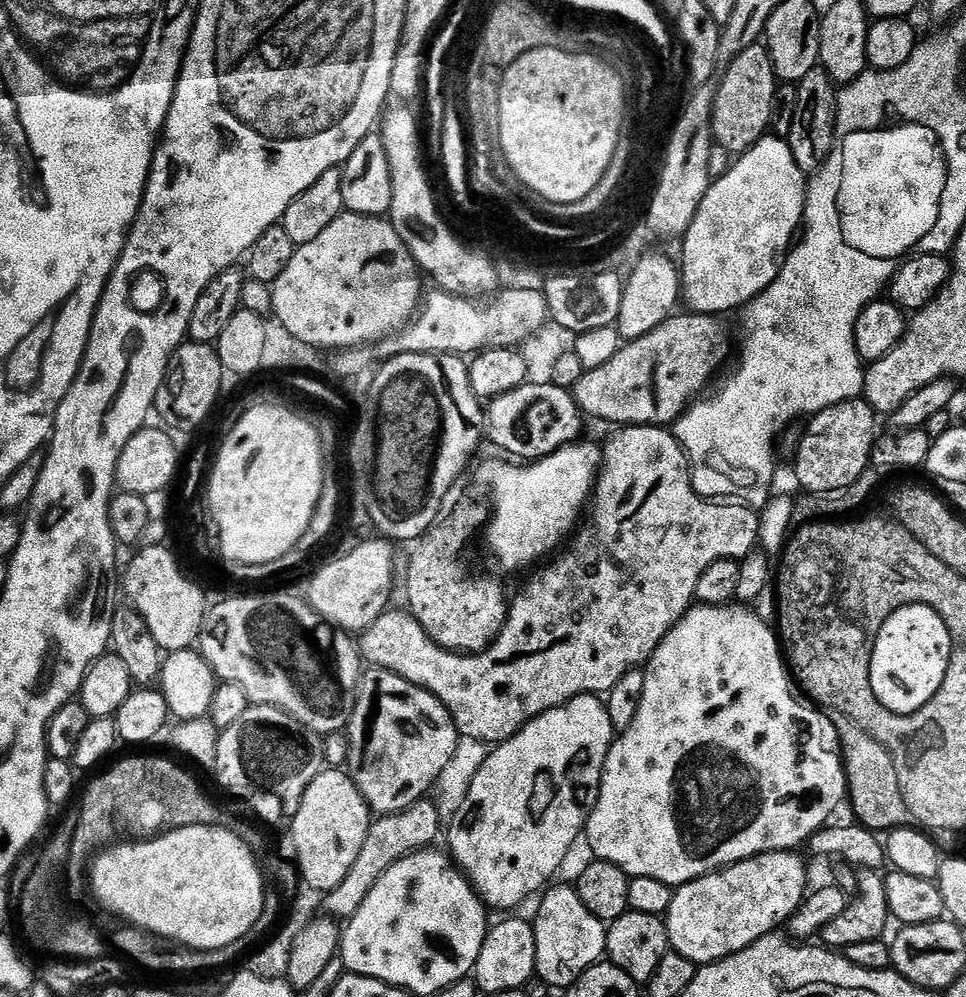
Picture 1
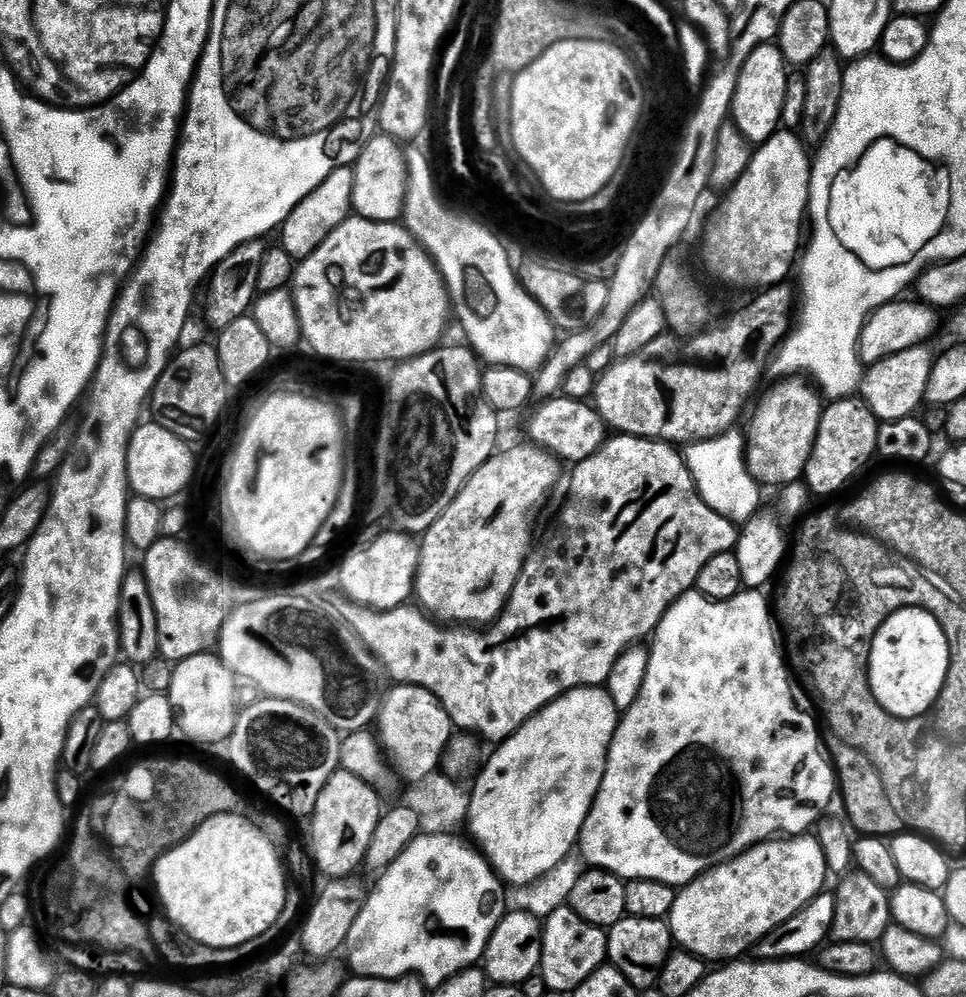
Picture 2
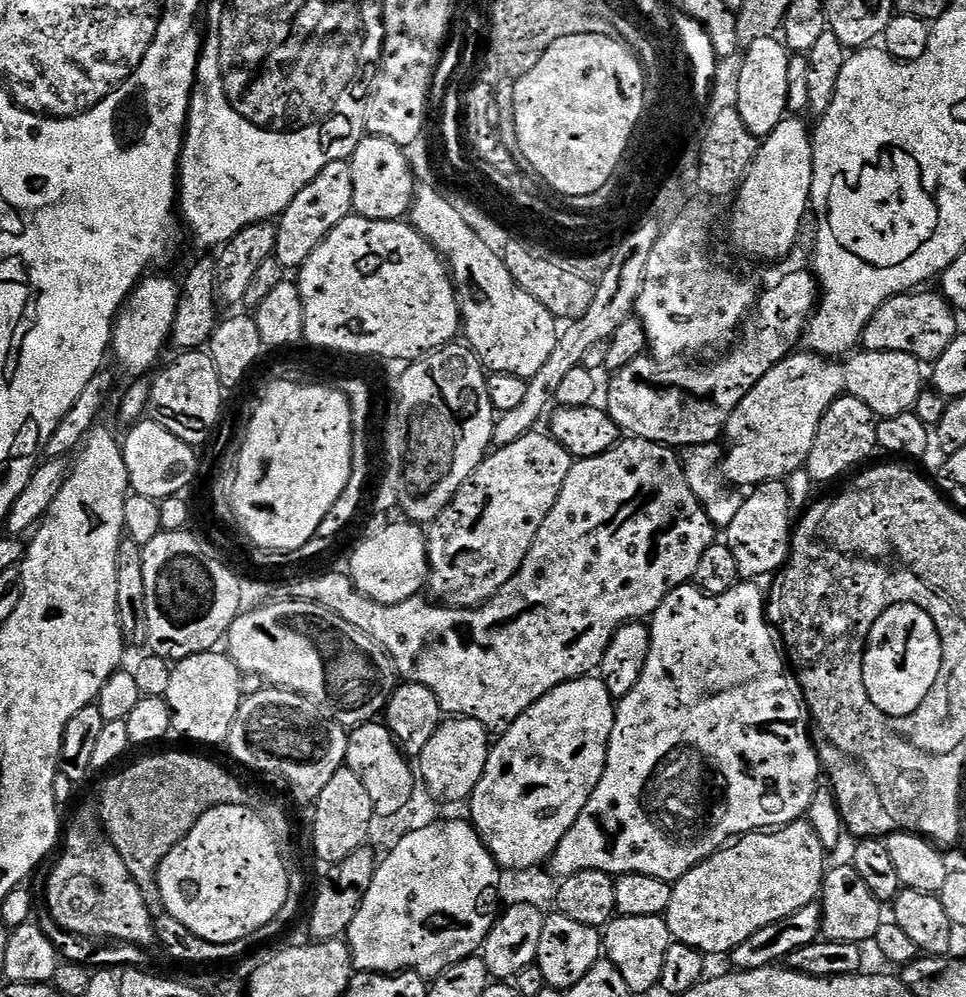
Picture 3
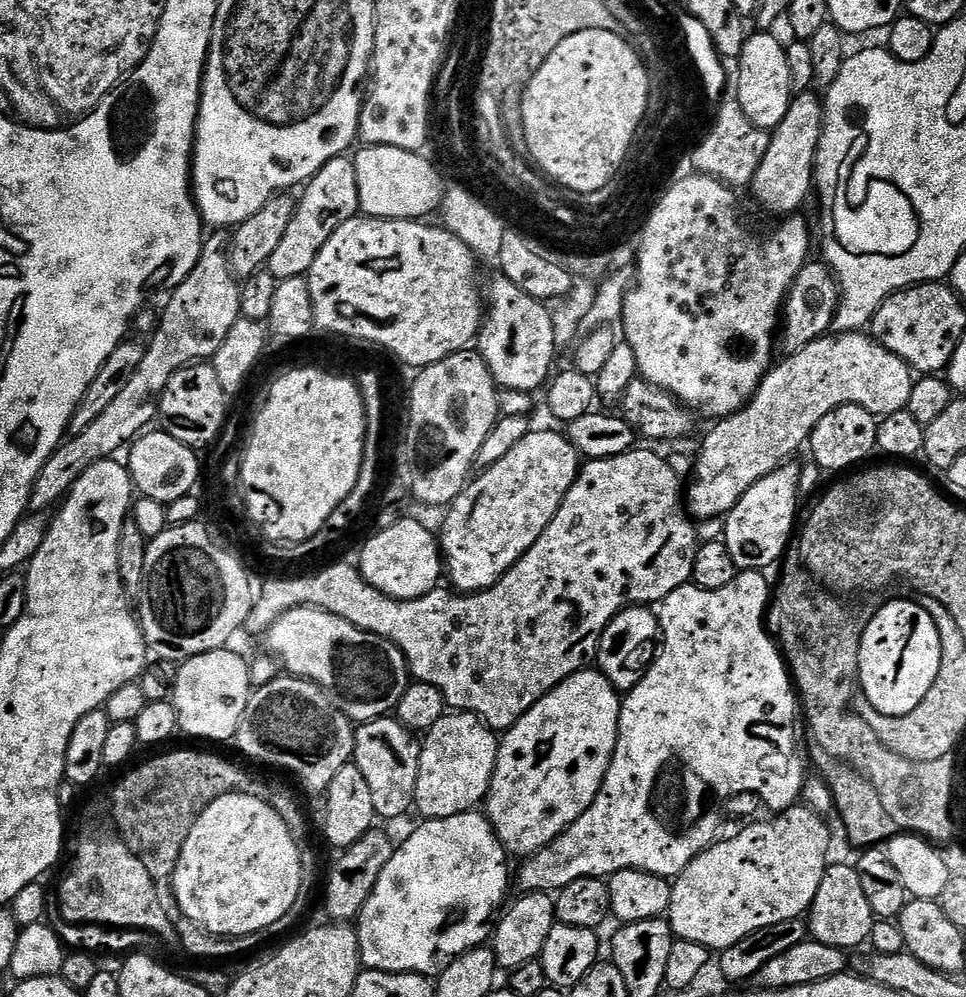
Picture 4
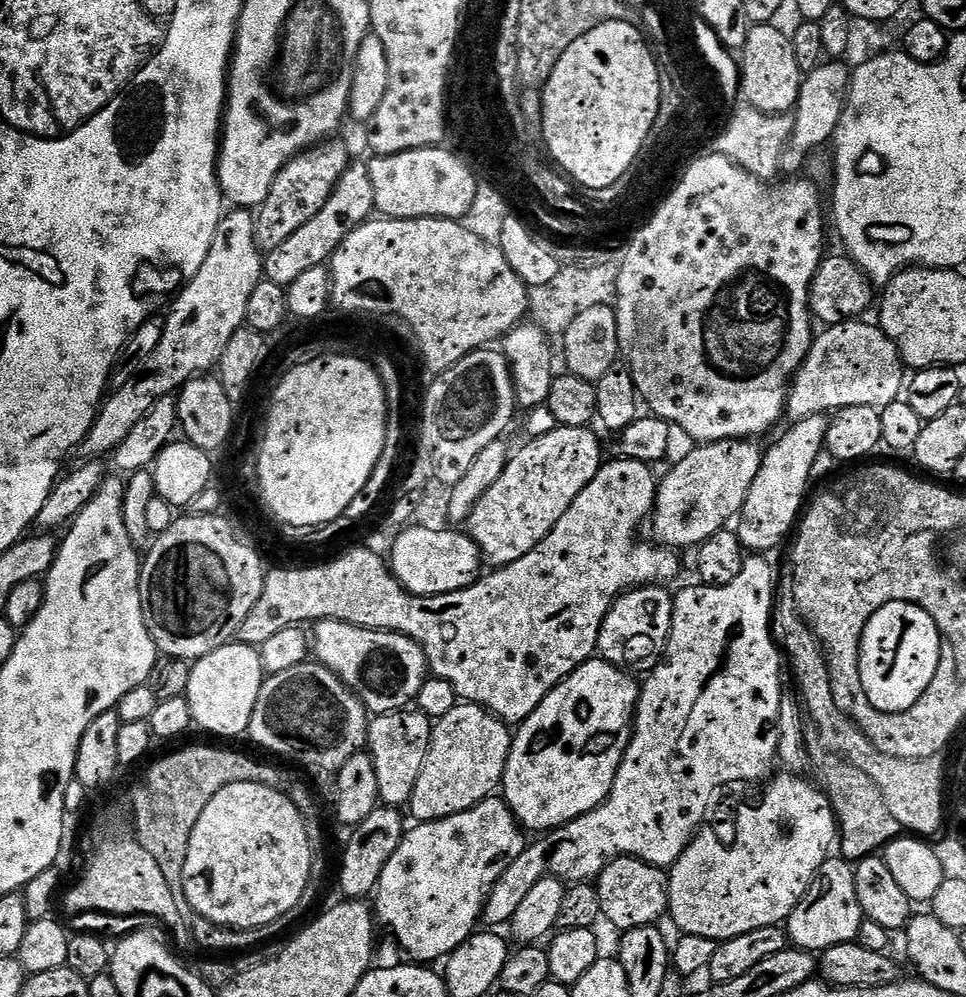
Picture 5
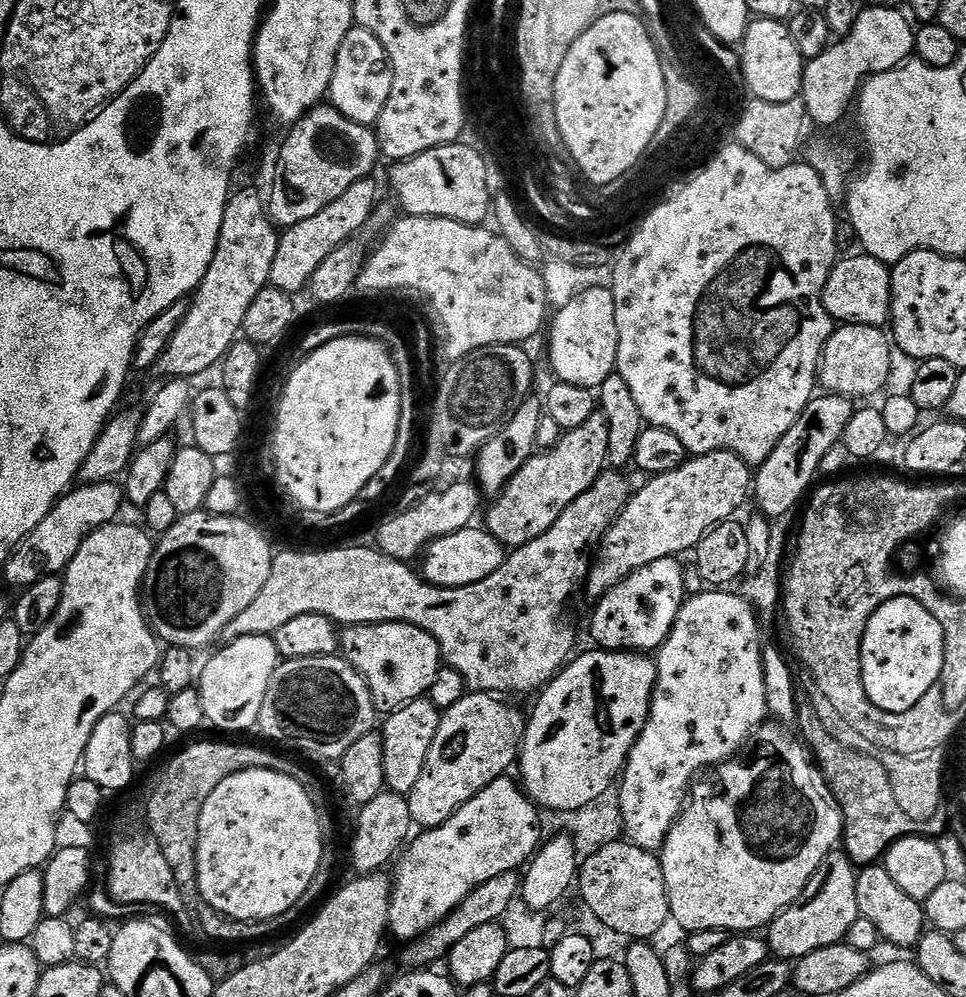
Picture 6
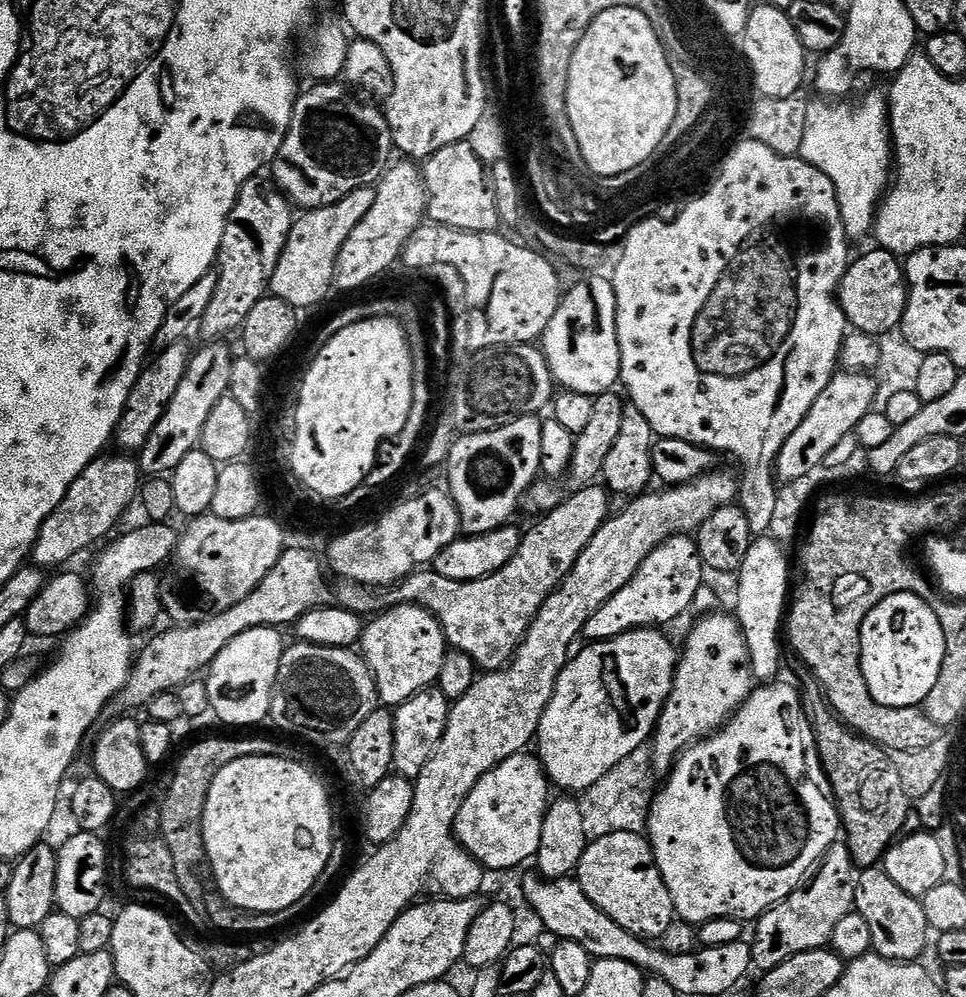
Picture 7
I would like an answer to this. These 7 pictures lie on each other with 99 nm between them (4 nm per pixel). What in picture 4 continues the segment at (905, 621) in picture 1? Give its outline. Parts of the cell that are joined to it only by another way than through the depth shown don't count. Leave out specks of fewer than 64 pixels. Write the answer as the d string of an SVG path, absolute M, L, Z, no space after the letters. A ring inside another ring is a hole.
M892 600L884 604L872 616L872 621L863 625L860 633L860 678L859 691L864 691L868 704L884 718L910 716L916 707L926 698L926 690L934 686L934 678L938 678L938 670L943 662L942 642L934 624L934 618L927 613L919 602L913 600Z

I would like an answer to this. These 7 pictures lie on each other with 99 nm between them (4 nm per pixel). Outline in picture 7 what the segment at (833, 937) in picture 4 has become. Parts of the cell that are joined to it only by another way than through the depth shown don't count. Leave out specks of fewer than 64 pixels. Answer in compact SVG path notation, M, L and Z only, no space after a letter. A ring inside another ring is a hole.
M847 843L831 844L827 852L820 857L807 883L790 893L780 904L763 912L755 921L756 933L750 936L753 969L759 970L761 973L769 972L774 966L786 962L786 958L794 958L794 954L825 947L831 941L834 926L838 926L838 922L842 922L842 918L846 918L846 914L853 911L855 902L856 876L854 875L852 852L848 849Z

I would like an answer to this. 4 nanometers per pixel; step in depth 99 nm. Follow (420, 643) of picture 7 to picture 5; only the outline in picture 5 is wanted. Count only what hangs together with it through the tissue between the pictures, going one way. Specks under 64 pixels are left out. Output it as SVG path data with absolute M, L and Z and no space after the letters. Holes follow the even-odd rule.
M322 620L315 628L315 659L356 693L369 713L385 716L387 712L407 709L422 690L425 680L429 679L424 649L409 636L380 632L377 628L359 628L344 620Z

